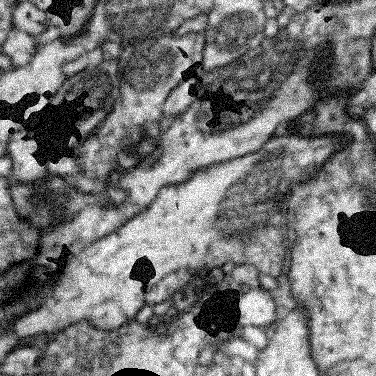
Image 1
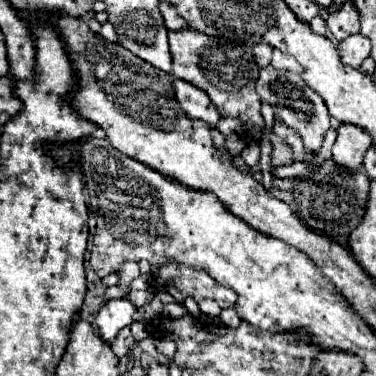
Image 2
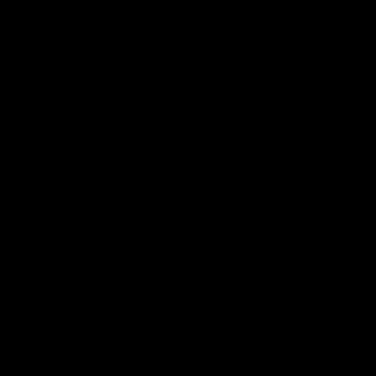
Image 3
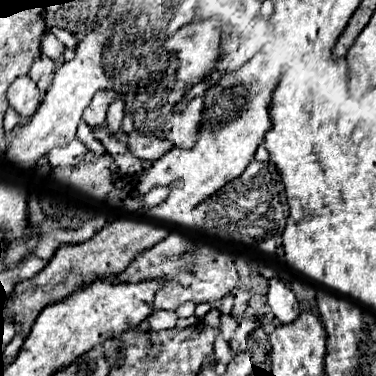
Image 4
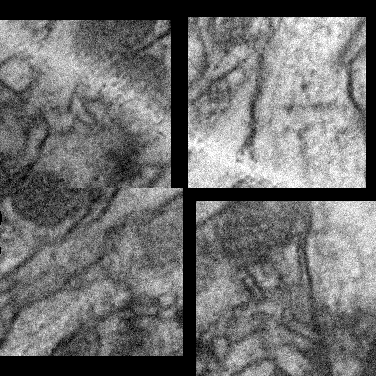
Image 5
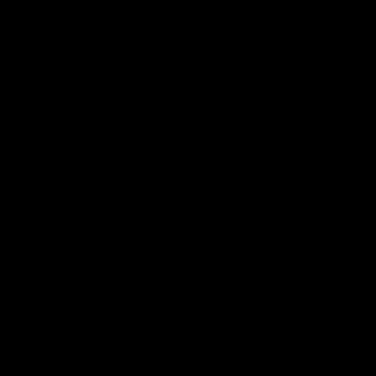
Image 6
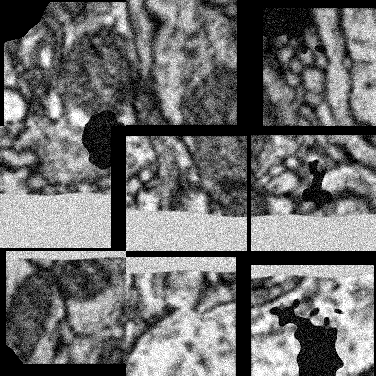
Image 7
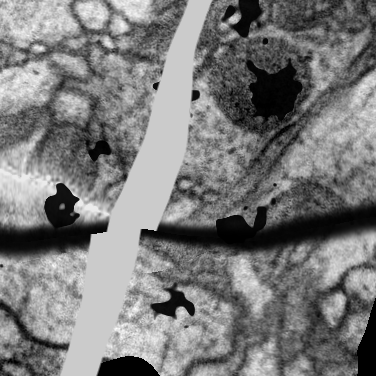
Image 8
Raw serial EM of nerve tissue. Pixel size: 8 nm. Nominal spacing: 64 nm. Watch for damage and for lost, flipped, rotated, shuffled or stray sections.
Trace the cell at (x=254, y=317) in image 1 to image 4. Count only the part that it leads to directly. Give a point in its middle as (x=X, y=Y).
(x=285, y=305)

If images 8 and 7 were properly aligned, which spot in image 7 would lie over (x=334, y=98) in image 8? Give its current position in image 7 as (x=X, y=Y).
(x=146, y=29)

